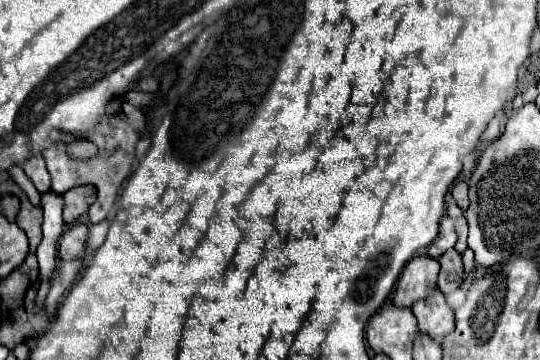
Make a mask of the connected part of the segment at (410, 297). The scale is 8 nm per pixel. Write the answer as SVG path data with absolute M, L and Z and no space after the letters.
M415 256L403 268L397 280L393 304L409 308L417 300L427 298L427 294L437 288L437 276L439 276L439 260L431 256Z

